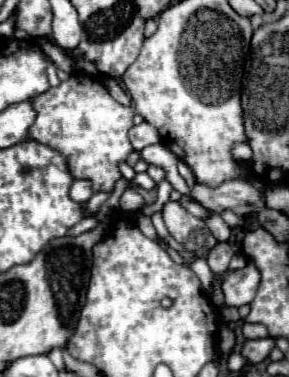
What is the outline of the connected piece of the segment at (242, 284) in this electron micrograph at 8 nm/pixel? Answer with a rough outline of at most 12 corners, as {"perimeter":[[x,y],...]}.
{"perimeter":[[246,265],[222,279],[224,301],[240,307],[254,299],[258,269]]}

